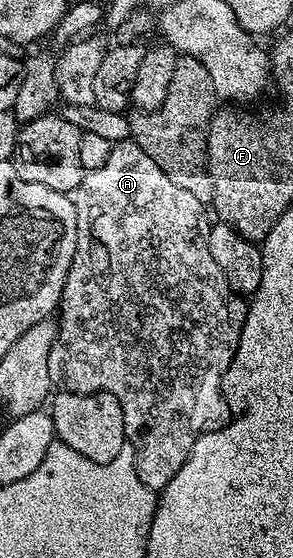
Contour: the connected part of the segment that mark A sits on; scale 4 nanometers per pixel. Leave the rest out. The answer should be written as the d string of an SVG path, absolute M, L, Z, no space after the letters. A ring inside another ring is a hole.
M131 138L114 141L105 166L83 173L81 182L73 193L73 199L77 210L77 246L71 263L71 275L65 278L63 298L59 301L58 311L63 312L63 317L58 317L57 338L53 342L53 350L49 350L49 378L60 392L113 394L123 411L123 434L126 443L135 451L137 478L141 478L145 486L162 490L171 481L173 474L177 474L177 470L185 466L197 438L203 435L208 425L215 422L210 420L224 415L223 375L225 370L229 370L229 362L233 362L233 354L239 345L241 330L247 317L248 301L232 290L229 282L225 282L221 266L217 266L217 262L213 262L213 254L209 254L212 221L207 220L208 205L199 201L189 190L177 186Z

